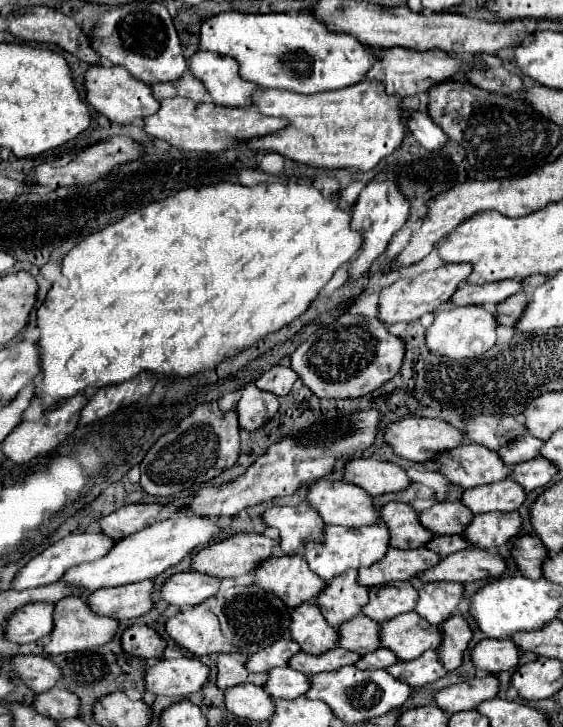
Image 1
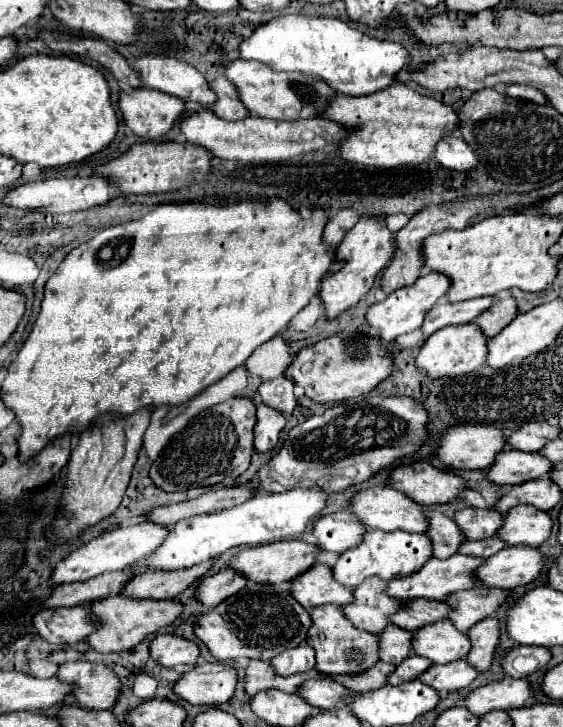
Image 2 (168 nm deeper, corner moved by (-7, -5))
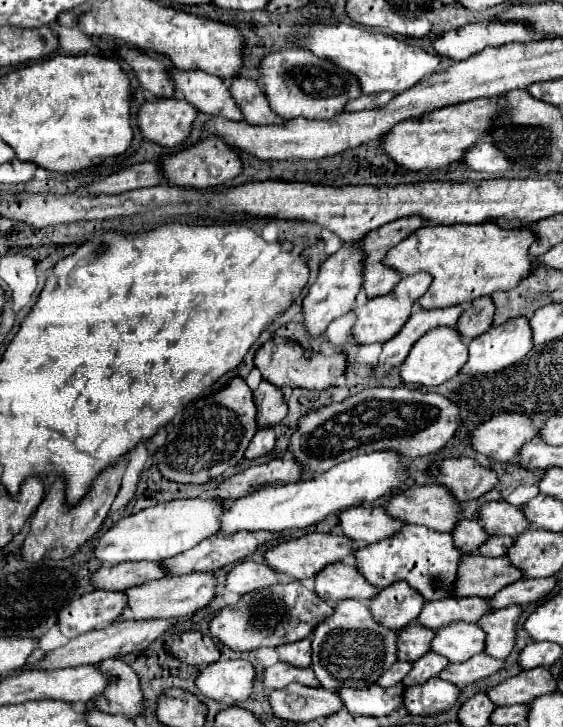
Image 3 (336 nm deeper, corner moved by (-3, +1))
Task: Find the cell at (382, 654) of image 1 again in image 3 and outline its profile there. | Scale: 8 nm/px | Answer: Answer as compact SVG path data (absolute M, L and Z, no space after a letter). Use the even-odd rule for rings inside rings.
M426 652L424 656L420 656L418 660L412 662L412 670L404 676L404 684L406 686L414 686L414 684L422 684L432 676L438 676L440 670L444 670L444 666L448 664L448 660L436 652Z

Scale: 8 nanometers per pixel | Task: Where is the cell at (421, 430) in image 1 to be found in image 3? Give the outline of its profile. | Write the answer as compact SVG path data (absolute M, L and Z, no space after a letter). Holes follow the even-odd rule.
M496 414L470 432L470 444L478 454L494 462L516 462L522 444L530 442L536 434L538 430L526 416Z

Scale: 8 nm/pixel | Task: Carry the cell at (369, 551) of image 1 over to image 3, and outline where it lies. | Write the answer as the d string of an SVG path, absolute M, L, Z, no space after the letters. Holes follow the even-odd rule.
M406 524L390 538L358 548L354 556L356 556L358 572L370 584L384 588L390 586L392 582L406 580L412 588L416 588L424 596L424 600L440 600L450 596L450 586L456 578L456 566L464 556L464 552L454 548L450 534L440 534L428 530L426 526Z

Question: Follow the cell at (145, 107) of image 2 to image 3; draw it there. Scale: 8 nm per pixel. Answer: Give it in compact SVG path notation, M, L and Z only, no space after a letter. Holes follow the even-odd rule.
M154 98L142 102L138 128L142 136L166 148L182 146L190 134L196 108L180 98Z

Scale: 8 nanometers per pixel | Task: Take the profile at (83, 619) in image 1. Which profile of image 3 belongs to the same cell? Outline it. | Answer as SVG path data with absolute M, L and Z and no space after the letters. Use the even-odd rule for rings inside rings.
M186 574L180 578L150 580L140 586L124 590L126 606L118 620L160 620L160 618L182 618L194 614L214 598L214 574Z

